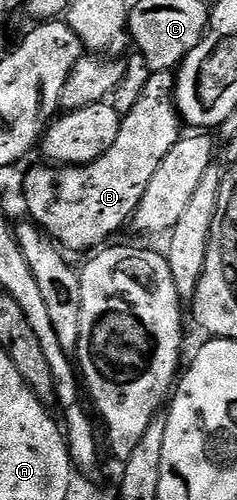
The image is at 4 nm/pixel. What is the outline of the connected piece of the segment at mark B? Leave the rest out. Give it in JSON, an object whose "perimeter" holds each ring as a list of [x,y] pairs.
{"perimeter":[[[169,70],[151,73],[132,110],[121,115],[120,132],[104,156],[83,166],[41,164],[27,172],[22,182],[22,198],[31,214],[27,215],[59,247],[93,251],[109,243],[110,237],[133,219],[156,168],[160,168],[160,160],[172,152],[184,130],[174,105],[174,79]]]}

